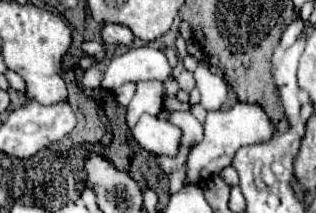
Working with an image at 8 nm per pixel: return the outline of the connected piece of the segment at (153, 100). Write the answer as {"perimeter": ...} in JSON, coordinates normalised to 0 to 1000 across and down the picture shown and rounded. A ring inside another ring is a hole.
{"perimeter":[[[434,380],[427,446],[402,502],[402,587],[421,596],[453,531],[503,540],[516,521],[522,418],[509,380]]]}

